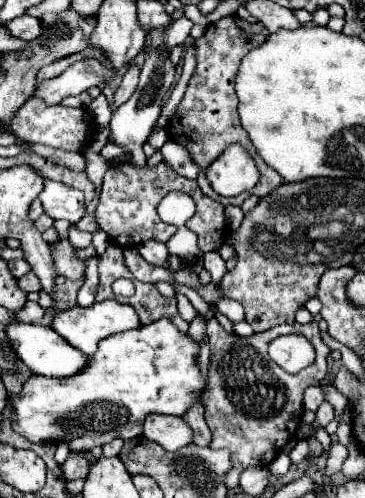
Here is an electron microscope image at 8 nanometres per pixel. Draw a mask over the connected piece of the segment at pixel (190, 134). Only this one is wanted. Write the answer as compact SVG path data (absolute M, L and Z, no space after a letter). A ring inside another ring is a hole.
M226 16L226 18L220 18L214 24L208 24L204 35L194 42L194 46L196 46L196 70L194 70L194 74L190 78L188 90L186 90L182 102L176 106L174 116L170 116L168 126L166 126L166 130L170 132L170 138L174 138L178 144L184 144L184 148L188 148L192 160L200 166L198 184L200 184L202 192L206 196L222 202L224 206L232 204L232 206L240 207L240 204L248 196L256 195L262 198L262 196L266 196L268 192L272 192L274 188L278 188L284 182L278 176L278 172L272 170L260 158L260 154L252 146L248 134L242 130L242 124L240 124L240 118L238 118L238 96L236 96L235 92L236 72L238 72L238 66L240 66L242 58L252 48L264 44L264 38L268 38L268 36L270 36L270 32L264 28L264 24L260 24L260 22L250 24L250 22L246 22L246 20L238 18L238 16ZM236 142L240 142L250 152L250 156L254 158L254 162L256 162L256 166L260 170L260 180L258 180L258 184L252 190L245 192L245 198L244 194L238 194L234 198L224 198L224 196L220 196L220 194L216 194L212 190L210 182L204 178L204 172L222 154L222 150L226 146L236 144Z

